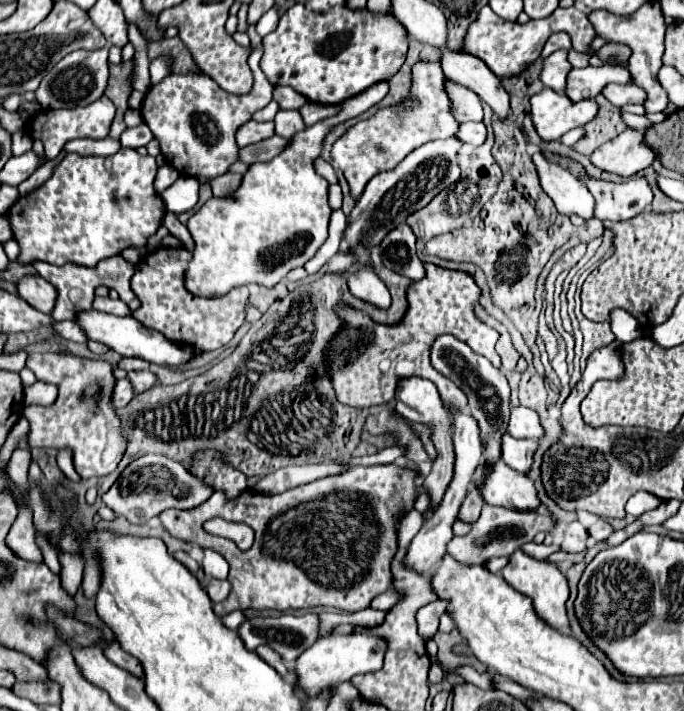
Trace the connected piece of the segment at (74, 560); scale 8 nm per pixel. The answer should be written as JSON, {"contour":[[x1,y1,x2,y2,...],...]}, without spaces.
{"contour":[[57,553,61,563,61,583,67,589,67,593,77,593,83,577,83,557,71,557,71,553]]}

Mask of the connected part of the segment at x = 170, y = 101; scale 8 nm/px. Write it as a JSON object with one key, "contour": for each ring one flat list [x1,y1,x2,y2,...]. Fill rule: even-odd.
{"contour":[[261,45,251,53,255,85,247,95,233,95,219,89,219,85,215,85,215,79,207,77,207,73,169,75,159,85,149,87,149,91,145,93,141,115,153,131,153,137,159,141,165,161,181,175,207,181,227,173,229,165,237,161,239,147,235,143,235,131,239,129,239,125,247,123,255,111,269,105,273,99,273,85,267,81,265,73,259,67,261,53],[187,89,193,89,195,93,195,99,191,103,185,99]]}

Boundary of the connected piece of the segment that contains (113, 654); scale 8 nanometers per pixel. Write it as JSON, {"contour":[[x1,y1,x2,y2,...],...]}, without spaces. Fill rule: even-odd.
{"contour":[[111,639,111,645,109,645,107,649,103,649,103,653,105,653,105,657,107,657,111,663,115,663,117,667,121,667,121,669,125,669,125,671,129,671,129,673,133,673,133,675,137,675,137,677,143,677,143,667,139,665,139,661,135,661,133,657,129,657,129,655,121,649,121,645,119,645,117,639]]}

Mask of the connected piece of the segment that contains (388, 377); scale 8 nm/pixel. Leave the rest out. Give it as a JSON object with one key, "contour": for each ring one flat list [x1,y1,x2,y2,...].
{"contour":[[423,263,425,277,413,281,407,287,407,311,397,325,381,325,375,323,367,313,361,309,353,309,347,303,337,303,335,313,343,321,341,329,329,341,325,349,327,373,335,395,341,403,353,407,373,407,373,405,387,405,395,399,395,389,399,379,419,375,433,381,443,397,443,405,451,417,451,405,455,409,467,407,467,397,445,377,441,375,429,361,431,345,435,337,449,333,459,341,467,343,475,353,489,357,495,367,501,367,499,355,495,353,495,343,499,339,499,331,483,323,475,315,475,303,481,299,481,289,477,287,475,279,465,271,445,269,433,263]]}

